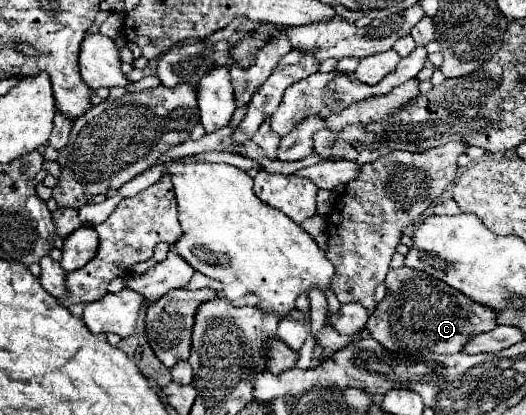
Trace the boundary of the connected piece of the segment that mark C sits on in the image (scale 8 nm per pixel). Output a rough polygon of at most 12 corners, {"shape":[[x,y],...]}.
{"shape":[[389,269],[365,329],[387,351],[459,353],[497,311]]}

